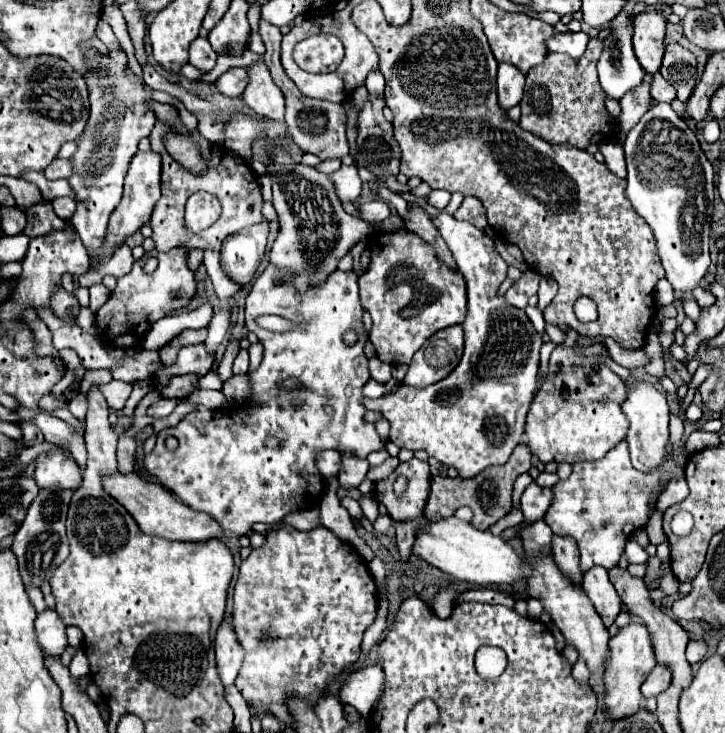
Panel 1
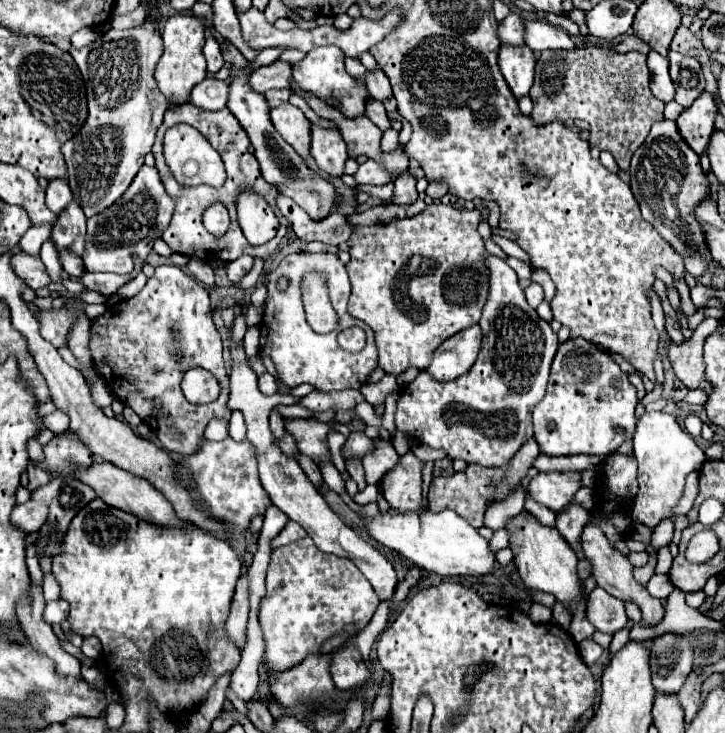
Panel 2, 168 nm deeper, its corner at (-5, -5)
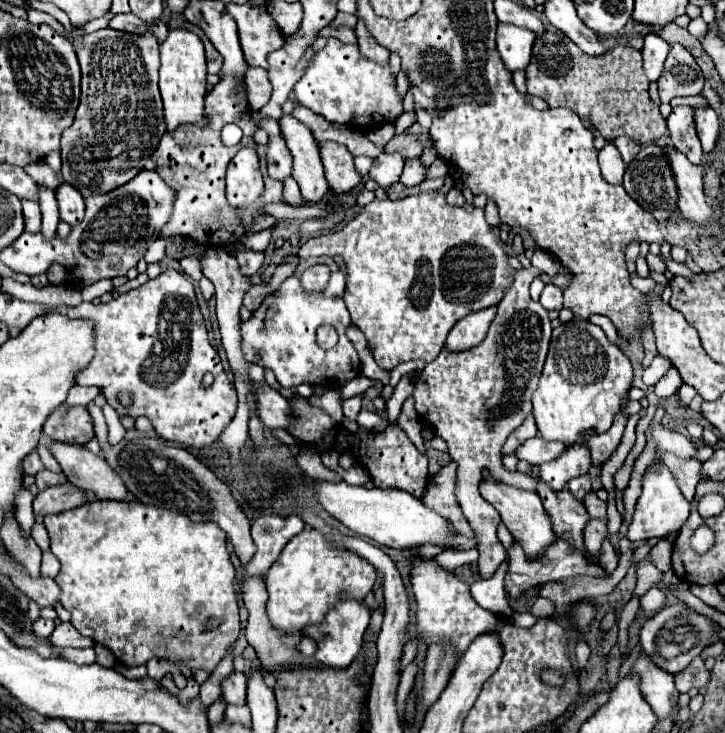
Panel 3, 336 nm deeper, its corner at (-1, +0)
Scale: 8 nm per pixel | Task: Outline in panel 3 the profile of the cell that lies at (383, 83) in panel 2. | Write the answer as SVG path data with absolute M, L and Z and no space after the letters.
M358 18L358 24L356 24L356 36L358 36L360 52L366 58L370 58L374 62L380 62L380 64L386 64L388 62L390 52L382 44L378 44L378 40L374 36L370 36L370 32L366 30L366 26L364 26L364 22L360 18Z

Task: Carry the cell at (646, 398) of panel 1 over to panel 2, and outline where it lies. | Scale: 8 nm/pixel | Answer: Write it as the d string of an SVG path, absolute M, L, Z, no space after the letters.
M646 411L638 419L638 427L634 433L634 457L638 461L638 495L634 497L632 517L646 527L654 529L664 517L670 515L672 507L678 503L680 493L684 489L684 479L690 471L696 471L704 461L704 451L696 445L696 441L682 431L674 415Z

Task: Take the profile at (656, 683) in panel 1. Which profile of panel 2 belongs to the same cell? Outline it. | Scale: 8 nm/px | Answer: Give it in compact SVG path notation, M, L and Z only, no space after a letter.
M660 635L650 647L652 683L660 693L678 693L694 663L694 649L682 635Z

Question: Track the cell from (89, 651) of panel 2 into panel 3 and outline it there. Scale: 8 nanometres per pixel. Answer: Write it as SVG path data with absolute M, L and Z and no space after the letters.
M70 622L56 626L56 630L52 632L52 636L48 638L52 640L54 646L64 646L64 648L88 648L94 646L94 642L90 638L84 638L84 646L82 646L82 636L74 630L74 626Z

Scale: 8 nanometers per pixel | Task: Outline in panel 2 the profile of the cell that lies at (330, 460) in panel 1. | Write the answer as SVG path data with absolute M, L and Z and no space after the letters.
M292 419L286 421L286 431L292 433L296 437L298 449L310 457L314 463L322 463L322 461L330 461L330 449L326 443L326 435L330 431L330 427L326 423L320 421L306 421L306 419Z

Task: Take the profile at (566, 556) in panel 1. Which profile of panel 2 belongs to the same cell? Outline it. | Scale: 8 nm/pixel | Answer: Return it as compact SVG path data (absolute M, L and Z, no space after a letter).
M580 505L568 507L558 519L556 519L556 529L560 535L566 539L566 543L572 547L572 551L578 555L578 559L584 559L582 547L580 547L580 535L584 525L588 523L588 511Z

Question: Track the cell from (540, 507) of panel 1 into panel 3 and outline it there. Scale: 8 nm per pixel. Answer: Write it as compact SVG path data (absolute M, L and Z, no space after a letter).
M578 442L578 446L566 446L558 460L538 466L538 470L542 482L554 490L560 490L572 478L586 474L590 466L590 450L586 450L586 442Z

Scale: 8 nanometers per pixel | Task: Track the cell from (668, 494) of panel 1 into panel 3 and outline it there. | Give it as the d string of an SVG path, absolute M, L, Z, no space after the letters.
M648 558L638 562L636 564L636 570L638 570L638 584L636 584L636 590L634 590L634 596L644 596L652 584L656 582L664 582L664 584L678 584L678 578L674 574L662 574Z

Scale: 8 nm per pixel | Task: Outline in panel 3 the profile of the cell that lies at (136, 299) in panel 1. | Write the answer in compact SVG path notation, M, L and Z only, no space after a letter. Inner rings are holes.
M166 270L158 278L148 280L138 290L130 290L118 298L114 298L108 304L94 306L92 302L82 302L76 308L48 308L48 314L64 314L70 318L86 318L94 320L94 334L96 334L96 356L92 358L90 366L76 374L76 382L80 386L96 386L104 390L106 402L120 414L120 416L146 416L152 420L154 430L158 436L170 442L182 442L192 448L204 448L210 446L214 440L218 440L220 432L232 422L238 406L236 390L230 384L220 356L214 350L214 346L208 340L208 332L204 326L204 318L198 310L196 294L192 282L176 272ZM204 374L214 374L212 386L204 386L202 378ZM128 390L132 394L132 406L122 408L118 404L118 392Z

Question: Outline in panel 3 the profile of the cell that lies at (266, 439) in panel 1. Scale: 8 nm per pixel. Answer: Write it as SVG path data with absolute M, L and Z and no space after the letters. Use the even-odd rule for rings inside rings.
M330 256L308 258L308 260L300 262L296 274L292 278L284 280L282 286L276 292L268 294L262 300L260 308L254 310L252 316L246 322L240 322L242 354L244 354L244 358L248 358L248 362L252 362L252 364L258 364L262 368L272 370L276 380L280 382L282 387L287 389L295 388L300 384L322 384L322 388L342 388L346 382L350 382L352 378L356 378L360 374L358 352L354 350L354 346L350 344L350 340L346 336L346 328L350 326L350 314L348 314L348 310L344 306L342 294L344 294L344 274L342 274L338 264ZM314 264L326 264L330 268L330 280L328 280L324 292L306 292L300 286L300 268L310 268ZM320 324L332 324L338 330L338 334L340 334L340 340L338 340L338 344L332 350L322 350L316 344L316 336L314 334L316 334L316 328Z

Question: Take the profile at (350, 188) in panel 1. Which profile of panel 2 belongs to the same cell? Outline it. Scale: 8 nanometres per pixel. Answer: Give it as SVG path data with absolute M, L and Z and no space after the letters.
M368 159L366 163L362 163L358 167L358 171L354 173L354 179L360 185L364 185L364 183L368 183L368 185L384 185L384 183L390 181L390 175L378 163Z

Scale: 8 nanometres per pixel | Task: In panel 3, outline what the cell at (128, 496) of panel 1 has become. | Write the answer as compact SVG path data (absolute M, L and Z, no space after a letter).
M48 442L48 450L62 466L68 482L94 492L100 500L128 500L130 494L124 482L114 474L108 462L86 450L84 446L70 446L66 442Z

